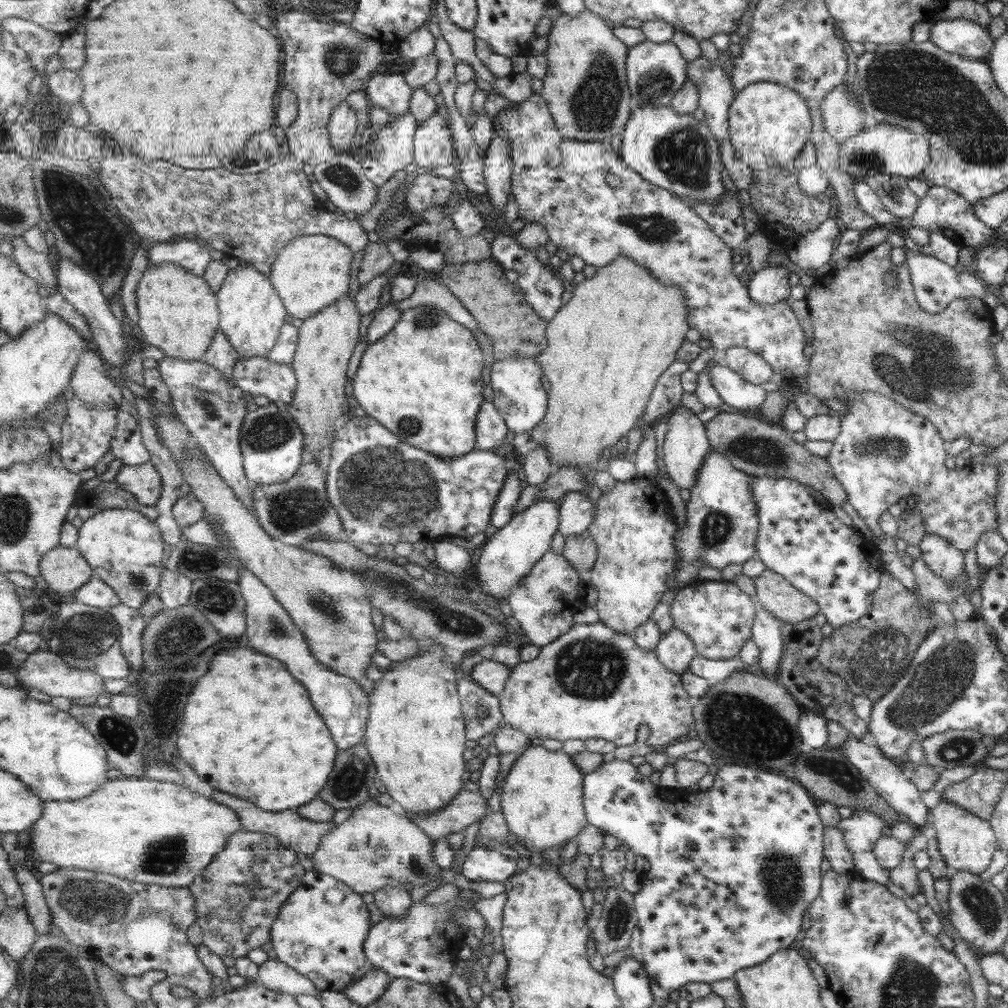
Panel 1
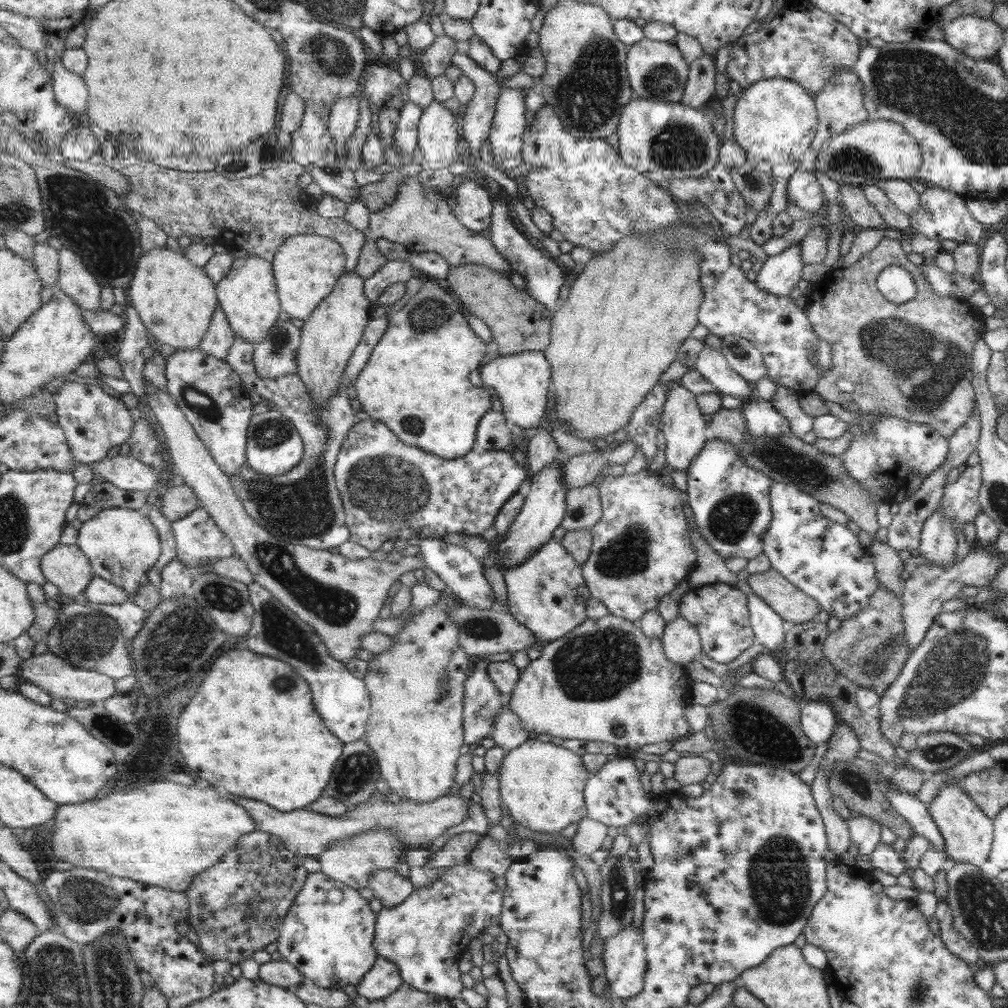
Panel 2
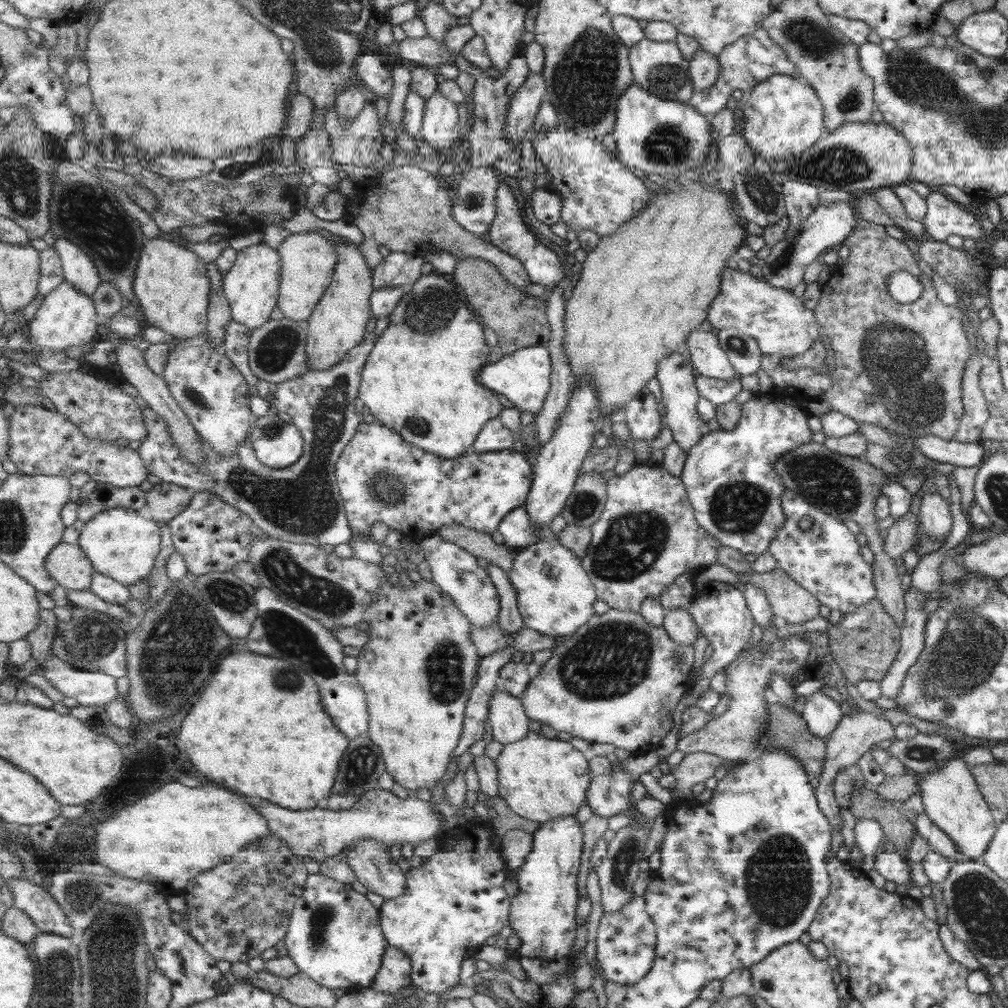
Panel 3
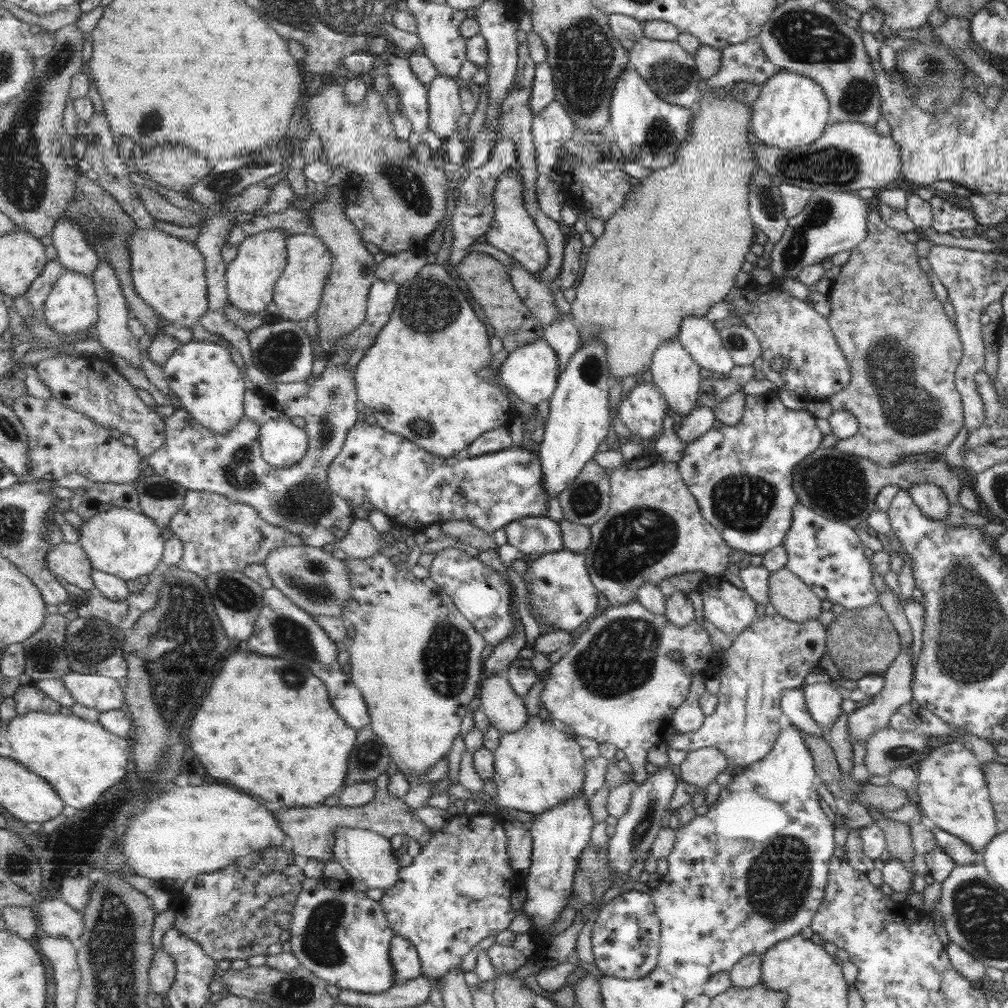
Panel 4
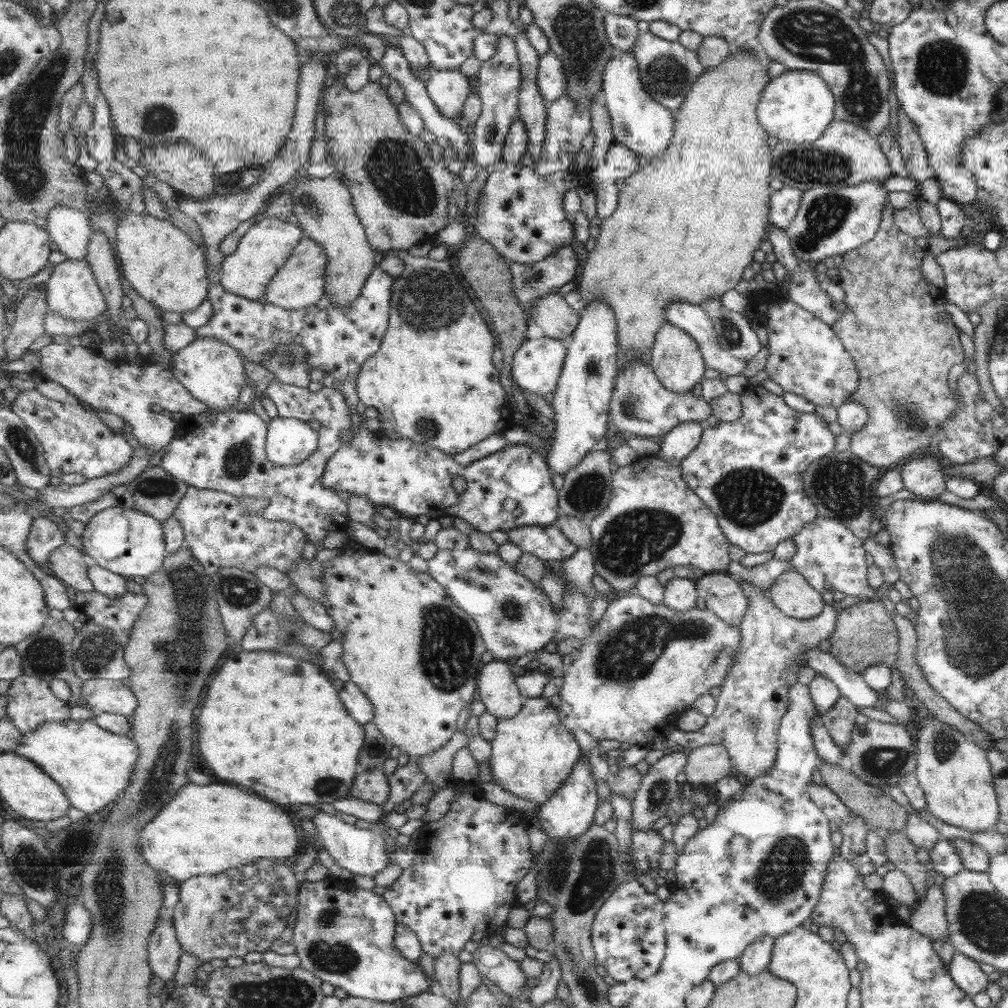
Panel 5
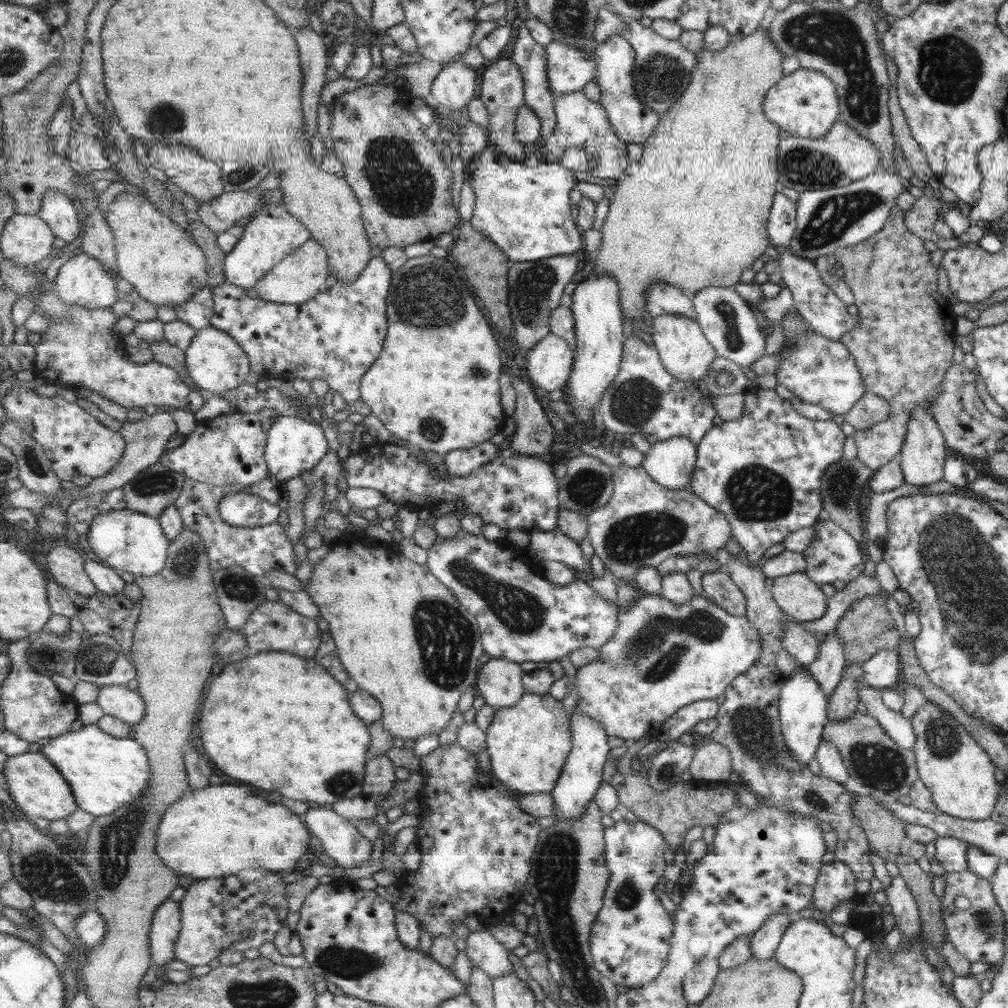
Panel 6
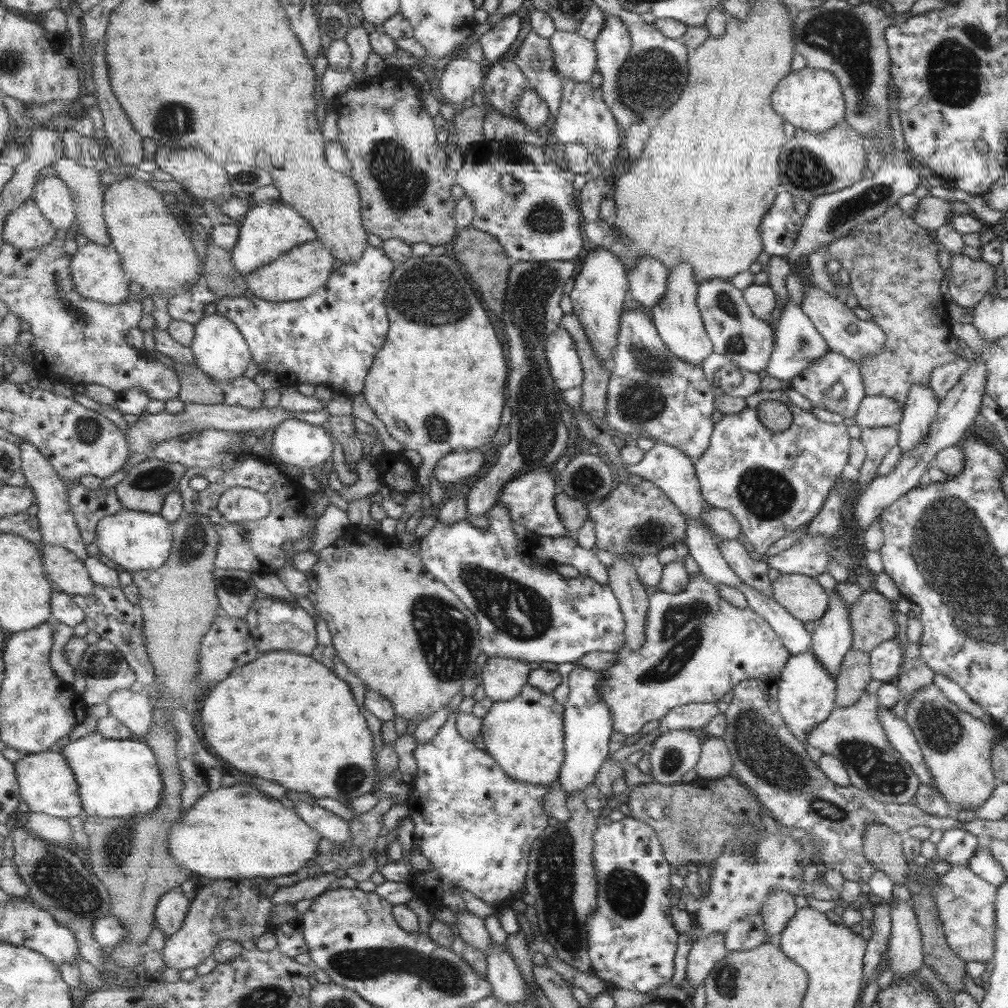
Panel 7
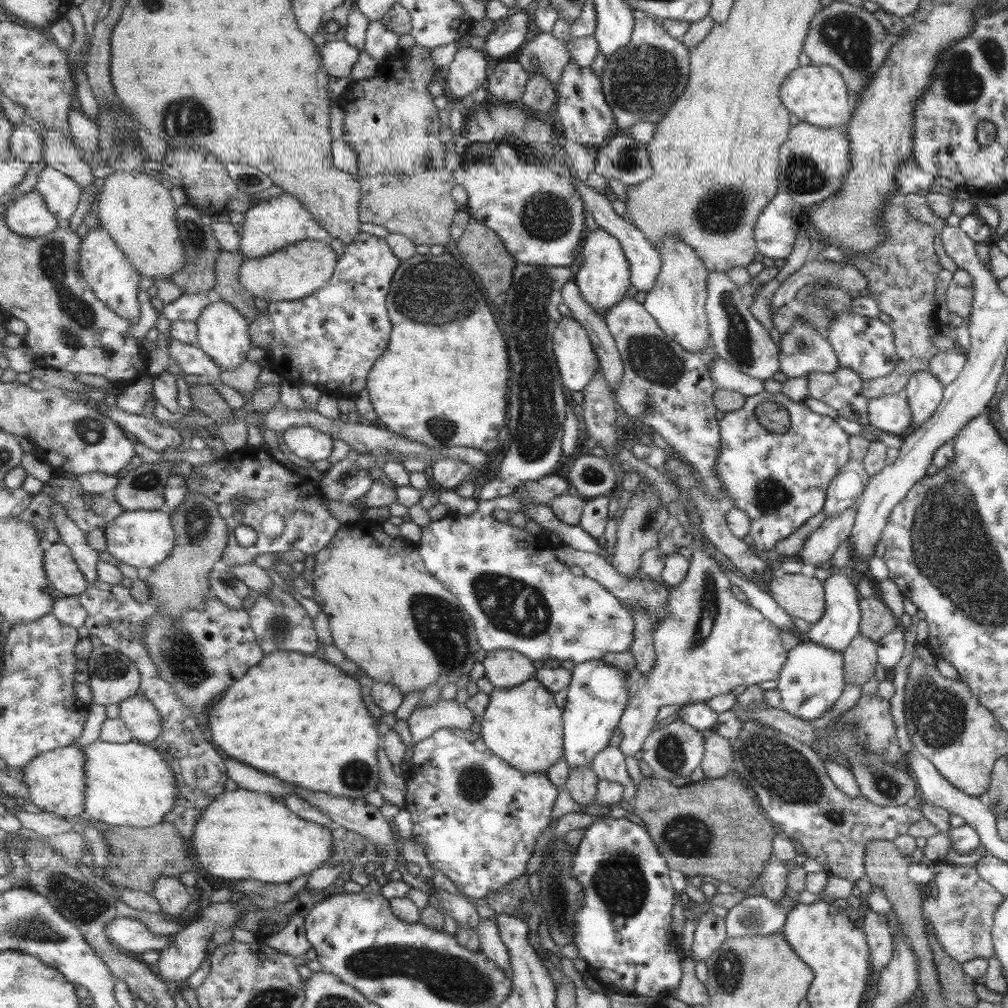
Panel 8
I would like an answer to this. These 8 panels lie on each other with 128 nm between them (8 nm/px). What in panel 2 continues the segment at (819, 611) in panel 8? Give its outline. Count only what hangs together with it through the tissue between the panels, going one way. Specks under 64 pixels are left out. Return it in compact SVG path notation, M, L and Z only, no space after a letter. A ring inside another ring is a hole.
M691 527L690 532L692 532L693 545L699 553L694 569L687 578L691 587L701 587L712 583L736 584L735 573L725 567L724 559L715 553ZM775 569L762 573L748 574L745 582L752 594L763 600L784 621L804 623L811 620L820 610L813 598L795 589L786 578Z

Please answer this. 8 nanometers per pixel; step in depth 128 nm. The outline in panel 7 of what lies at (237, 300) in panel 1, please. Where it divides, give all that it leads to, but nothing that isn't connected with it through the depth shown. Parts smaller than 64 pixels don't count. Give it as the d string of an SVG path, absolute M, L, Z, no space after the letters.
M281 198L278 201L268 200L258 205L252 204L247 210L247 214L240 221L240 239L232 251L232 256L235 267L245 277L259 269L259 267L268 265L277 258L282 257L283 254L286 254L297 245L318 238L317 231L309 220L303 217L295 207L287 205Z

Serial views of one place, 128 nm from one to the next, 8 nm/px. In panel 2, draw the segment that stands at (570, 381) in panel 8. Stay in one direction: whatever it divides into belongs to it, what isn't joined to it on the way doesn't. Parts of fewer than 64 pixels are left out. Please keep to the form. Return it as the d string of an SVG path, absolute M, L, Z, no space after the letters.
M526 350L512 355L494 356L486 361L476 378L501 400L503 414L509 424L518 425L522 429L535 428L541 424L553 384L551 363L544 351Z

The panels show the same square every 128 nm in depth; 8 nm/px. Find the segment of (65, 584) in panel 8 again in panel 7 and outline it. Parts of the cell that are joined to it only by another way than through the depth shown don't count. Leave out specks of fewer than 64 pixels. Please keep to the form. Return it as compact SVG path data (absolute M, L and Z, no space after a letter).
M44 545L41 551L48 578L56 589L71 596L90 596L93 593L95 582L84 562L72 550L64 546Z

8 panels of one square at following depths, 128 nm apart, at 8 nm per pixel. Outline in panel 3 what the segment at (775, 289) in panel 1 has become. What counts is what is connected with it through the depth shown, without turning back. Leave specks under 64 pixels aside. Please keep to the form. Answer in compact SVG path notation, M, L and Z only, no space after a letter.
M831 202L824 206L818 204L809 215L803 217L801 220L787 221L787 230L785 231L784 238L781 238L779 242L776 242L770 249L770 255L763 260L765 264L761 267L762 280L767 281L767 284L787 290L792 290L802 280L802 273L805 267L811 264L811 261L815 261L818 257L821 257L832 249L838 249L839 244L843 244L847 240L847 236L853 232L856 222L855 211L850 202Z

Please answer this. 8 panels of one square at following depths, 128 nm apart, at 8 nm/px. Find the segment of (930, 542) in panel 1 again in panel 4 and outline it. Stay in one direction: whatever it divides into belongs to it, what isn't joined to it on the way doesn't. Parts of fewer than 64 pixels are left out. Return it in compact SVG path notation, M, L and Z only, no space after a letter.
M919 482L906 489L906 494L922 514L932 520L943 522L948 514L945 494L931 482Z

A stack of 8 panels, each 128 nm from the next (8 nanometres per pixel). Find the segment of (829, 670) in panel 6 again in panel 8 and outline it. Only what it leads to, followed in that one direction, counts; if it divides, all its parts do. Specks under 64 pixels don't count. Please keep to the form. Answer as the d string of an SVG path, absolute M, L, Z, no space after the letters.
M848 570L831 571L830 576L822 582L824 593L825 609L821 618L810 625L809 631L805 634L805 640L811 643L819 643L827 649L843 652L847 643L859 632L859 604L860 596L856 590Z

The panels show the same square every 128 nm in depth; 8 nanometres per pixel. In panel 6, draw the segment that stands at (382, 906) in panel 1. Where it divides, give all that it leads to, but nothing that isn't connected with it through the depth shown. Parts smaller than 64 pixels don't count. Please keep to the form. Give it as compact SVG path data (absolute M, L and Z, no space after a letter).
M311 805L303 819L322 845L322 850L342 868L363 865L371 856L373 842L350 821L332 808Z

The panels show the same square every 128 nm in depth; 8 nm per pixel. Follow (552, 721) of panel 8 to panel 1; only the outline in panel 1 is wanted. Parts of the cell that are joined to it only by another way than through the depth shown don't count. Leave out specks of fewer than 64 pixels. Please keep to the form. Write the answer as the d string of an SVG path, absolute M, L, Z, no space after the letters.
M542 745L527 747L514 761L502 787L501 810L506 816L511 834L521 840L521 844L531 852L556 849L565 844L589 825L584 805L585 772L573 761L573 757L562 748L547 750Z

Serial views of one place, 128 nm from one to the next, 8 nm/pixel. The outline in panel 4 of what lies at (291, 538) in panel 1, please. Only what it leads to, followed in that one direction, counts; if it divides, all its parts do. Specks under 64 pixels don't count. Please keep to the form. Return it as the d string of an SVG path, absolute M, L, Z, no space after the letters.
M208 308L207 313L201 317L200 324L209 332L225 338L227 342L230 342L240 351L246 365L244 373L246 378L257 385L261 397L268 406L275 408L283 417L293 416L293 418L297 418L297 416L301 416L301 418L307 420L307 430L311 430L311 450L292 467L276 468L269 464L267 460L264 460L262 456L261 443L259 442L261 420L244 416L237 426L231 428L231 431L219 433L199 423L191 413L183 408L175 409L173 414L165 416L167 440L156 454L147 458L148 466L157 475L169 478L188 490L211 492L221 496L224 495L232 502L249 504L257 509L266 522L274 526L281 526L292 534L301 536L305 544L317 546L321 549L331 549L335 543L338 543L348 534L350 527L359 515L355 507L330 490L330 483L328 482L331 464L335 461L335 458L339 457L339 454L342 454L351 429L354 428L357 421L362 419L362 413L357 410L357 404L355 404L360 400L355 383L355 371L350 371L346 362L338 365L328 362L321 376L309 376L305 382L277 382L253 364L251 360L253 350L247 332L237 328L233 322L229 322L223 311L213 311L213 309Z

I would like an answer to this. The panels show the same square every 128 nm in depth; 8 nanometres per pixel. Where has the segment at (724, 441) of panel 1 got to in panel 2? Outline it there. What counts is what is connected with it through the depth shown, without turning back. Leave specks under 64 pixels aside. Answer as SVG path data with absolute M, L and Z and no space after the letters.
M720 406L719 410L711 415L707 427L708 436L733 443L733 447L738 448L738 455L742 458L742 463L746 466L766 474L773 482L793 484L804 494L811 495L818 504L827 504L827 506L837 508L849 521L853 521L853 524L859 527L859 531L865 532L869 536L869 541L872 542L865 549L869 554L869 562L873 564L878 587L887 590L897 599L902 596L902 560L887 543L883 544L875 539L875 533L879 528L876 522L876 506L871 502L870 492L862 488L856 480L848 476L846 470L842 469L840 455L825 455L815 446L801 441L793 434L753 438L749 436L746 420L737 408L726 409Z

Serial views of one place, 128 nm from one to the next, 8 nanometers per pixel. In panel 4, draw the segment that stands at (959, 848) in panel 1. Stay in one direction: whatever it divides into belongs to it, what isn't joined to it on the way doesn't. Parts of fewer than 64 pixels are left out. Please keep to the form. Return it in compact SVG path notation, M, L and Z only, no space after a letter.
M950 741L930 749L929 753L914 767L917 775L917 790L915 790L914 801L923 810L924 820L961 839L975 852L981 851L987 842L998 833L981 764L968 745L963 742Z

